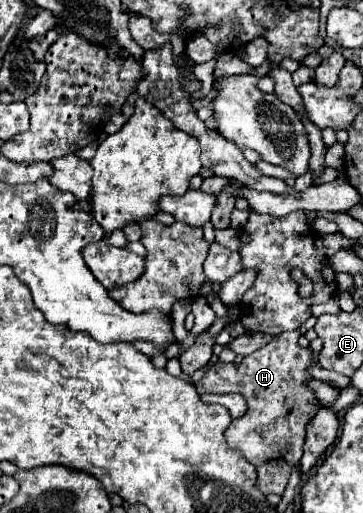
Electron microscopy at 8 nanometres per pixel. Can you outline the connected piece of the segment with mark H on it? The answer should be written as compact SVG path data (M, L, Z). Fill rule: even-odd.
M297 330L281 332L267 346L245 356L241 366L217 362L195 384L199 394L237 392L247 400L247 414L231 422L225 438L231 448L243 452L243 456L257 468L257 486L263 494L283 494L289 472L299 466L303 456L305 428L319 410L319 400L305 386L305 380L309 378L307 366L311 366L311 358L317 358L317 354L309 348L301 348L297 340Z

